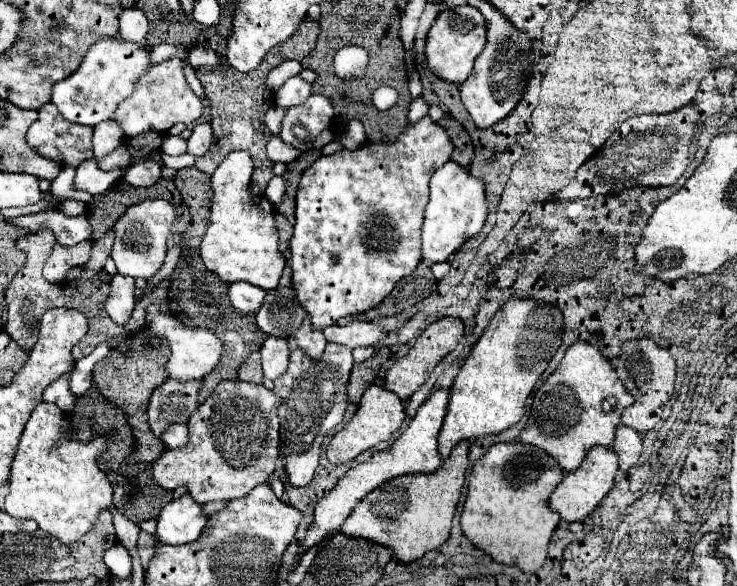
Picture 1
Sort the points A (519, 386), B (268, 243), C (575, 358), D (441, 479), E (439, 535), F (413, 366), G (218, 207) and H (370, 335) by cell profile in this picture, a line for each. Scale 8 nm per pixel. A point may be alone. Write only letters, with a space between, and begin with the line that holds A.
A
B G
C
D E
F
H

